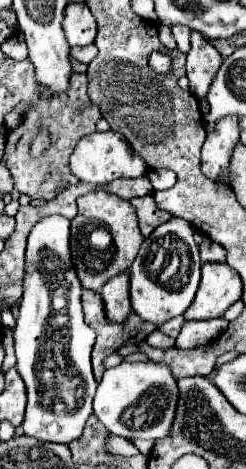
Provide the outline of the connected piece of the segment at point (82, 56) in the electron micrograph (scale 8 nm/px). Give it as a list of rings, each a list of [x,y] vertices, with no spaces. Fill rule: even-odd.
[[[89,44],[89,46],[83,46],[83,48],[71,48],[71,56],[79,62],[89,64],[97,56],[97,48],[95,48],[95,44]]]

